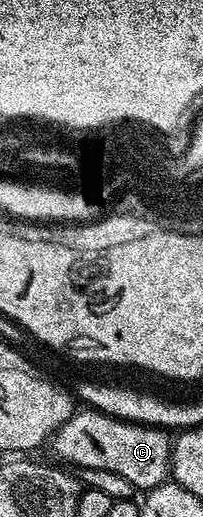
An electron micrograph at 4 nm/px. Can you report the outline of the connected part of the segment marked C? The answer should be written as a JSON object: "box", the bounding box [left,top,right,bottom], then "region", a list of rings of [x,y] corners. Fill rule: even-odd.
{"box":[53,407,172,491],"region":[[[86,407],[76,411],[68,419],[68,423],[64,423],[64,427],[55,431],[53,445],[55,455],[60,460],[67,461],[62,462],[67,466],[116,471],[116,475],[124,475],[124,479],[128,479],[128,483],[132,483],[138,491],[155,489],[171,476],[172,437],[166,429],[122,421],[97,409]]]}

